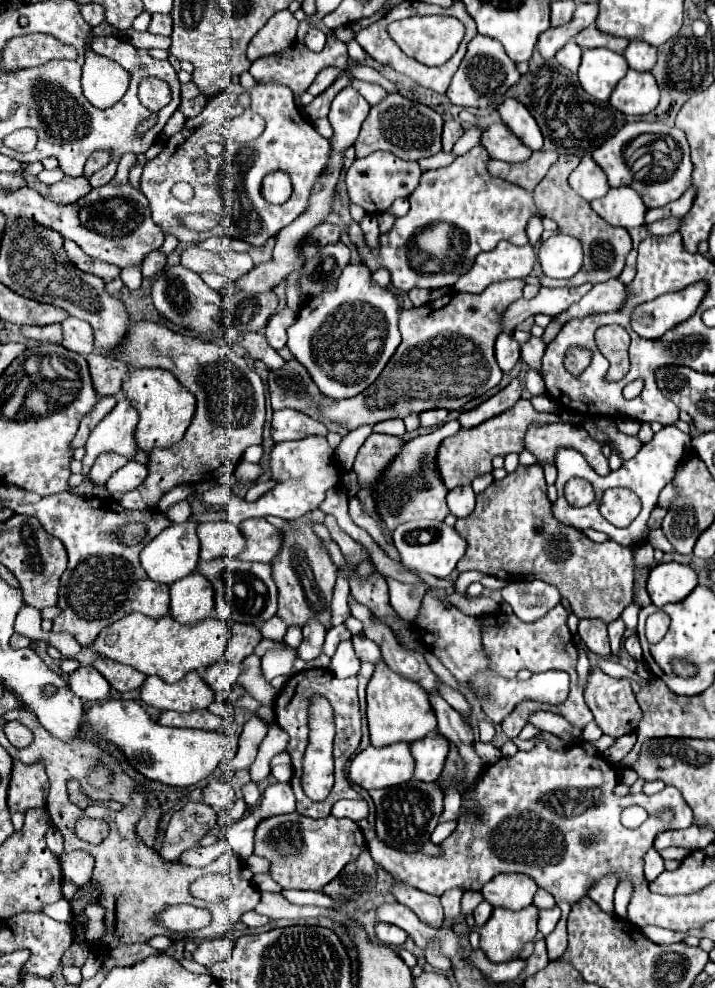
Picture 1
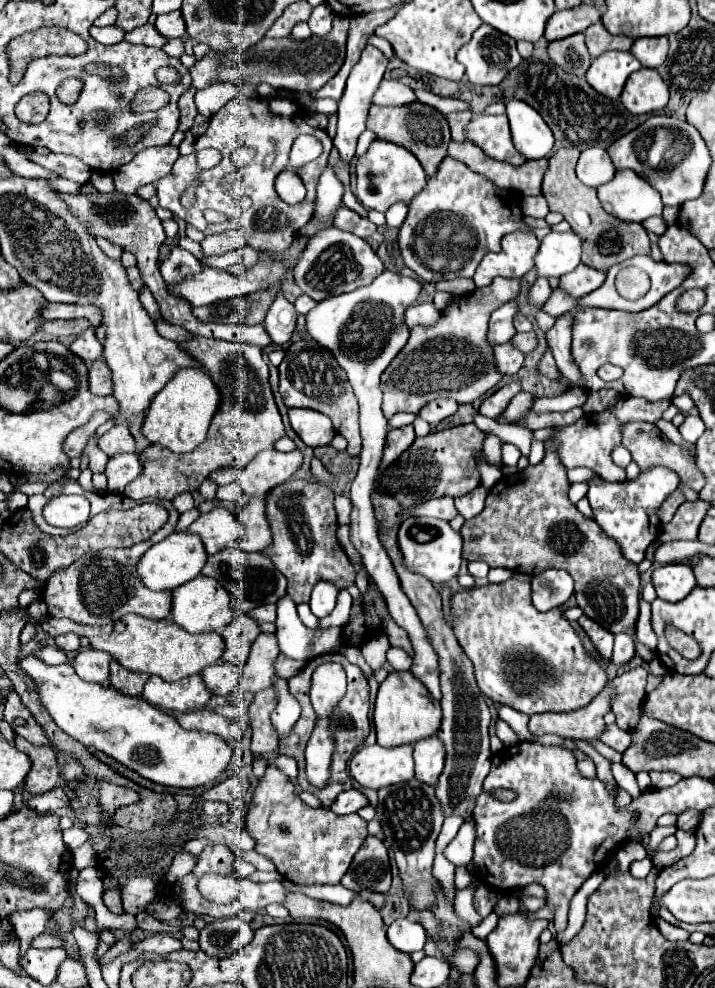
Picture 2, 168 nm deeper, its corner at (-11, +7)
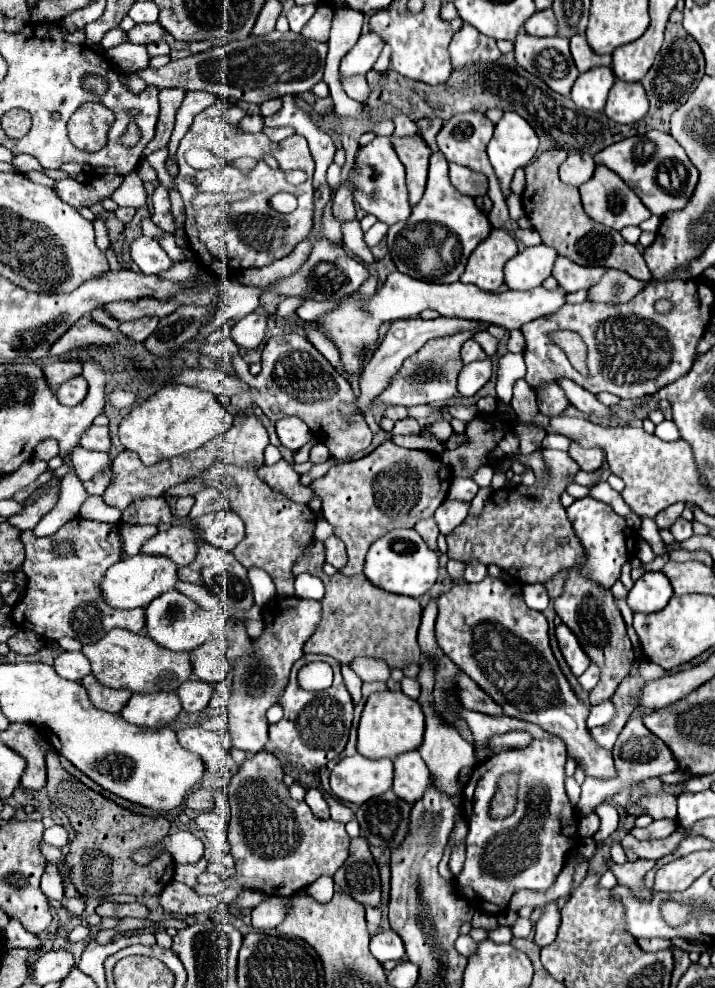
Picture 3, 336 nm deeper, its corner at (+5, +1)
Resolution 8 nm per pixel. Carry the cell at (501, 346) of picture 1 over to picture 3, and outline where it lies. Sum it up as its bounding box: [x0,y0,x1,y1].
[458,360,492,396]

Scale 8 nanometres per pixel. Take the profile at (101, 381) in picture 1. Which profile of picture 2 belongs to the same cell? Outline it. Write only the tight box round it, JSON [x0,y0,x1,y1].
[88,358,112,396]

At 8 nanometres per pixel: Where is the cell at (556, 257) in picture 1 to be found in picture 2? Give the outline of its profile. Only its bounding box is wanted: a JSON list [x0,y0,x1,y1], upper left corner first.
[534,230,582,278]

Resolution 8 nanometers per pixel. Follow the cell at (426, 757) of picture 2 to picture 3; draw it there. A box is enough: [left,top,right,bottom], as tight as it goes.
[392,750,430,804]

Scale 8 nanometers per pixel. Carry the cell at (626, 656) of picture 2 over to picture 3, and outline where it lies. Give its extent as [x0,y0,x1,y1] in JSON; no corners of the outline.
[578,664,600,690]

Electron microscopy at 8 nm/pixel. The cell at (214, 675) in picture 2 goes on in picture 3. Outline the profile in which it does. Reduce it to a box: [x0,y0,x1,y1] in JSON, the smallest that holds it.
[178,678,214,712]

